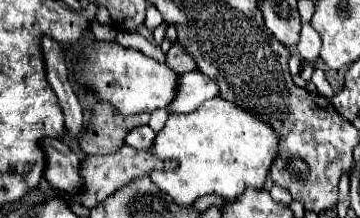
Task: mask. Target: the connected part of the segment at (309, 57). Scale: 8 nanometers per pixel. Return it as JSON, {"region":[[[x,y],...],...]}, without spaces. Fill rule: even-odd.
{"region":[[[304,25],[298,41],[298,53],[306,63],[314,63],[320,53],[320,35],[312,25]]]}

